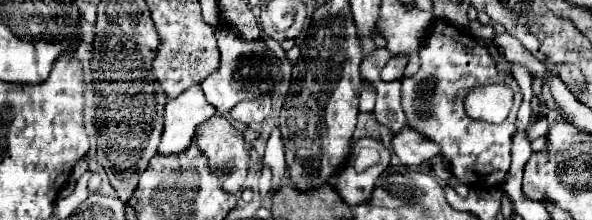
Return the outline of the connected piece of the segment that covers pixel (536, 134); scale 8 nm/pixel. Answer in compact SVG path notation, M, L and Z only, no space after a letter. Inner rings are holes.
M541 103L540 105L540 112L543 114L543 118L529 126L526 133L528 135L528 139L530 139L530 142L533 140L545 136L546 131L548 130L548 122L547 122L547 113L545 110L548 110L546 106Z

